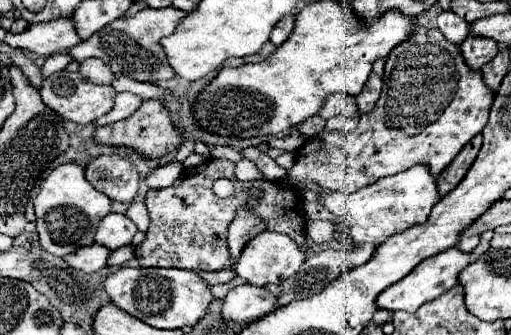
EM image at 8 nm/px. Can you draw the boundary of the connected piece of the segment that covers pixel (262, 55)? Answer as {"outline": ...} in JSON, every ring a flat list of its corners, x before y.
{"outline":[[268,42,268,44,264,44,264,48,262,48,260,52,252,54,252,56,244,56,244,62,262,62,262,60,266,60,274,50,276,50,276,46,272,46,272,42]]}

